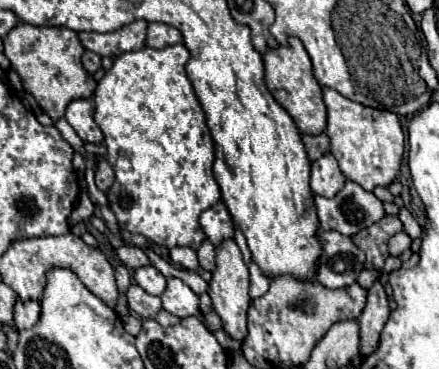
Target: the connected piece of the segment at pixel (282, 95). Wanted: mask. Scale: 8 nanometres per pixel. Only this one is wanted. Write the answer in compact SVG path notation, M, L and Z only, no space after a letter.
M288 38L286 46L270 48L264 54L266 86L274 100L292 116L302 134L320 134L326 130L326 106L322 102L322 90L312 74L312 62L298 38Z

